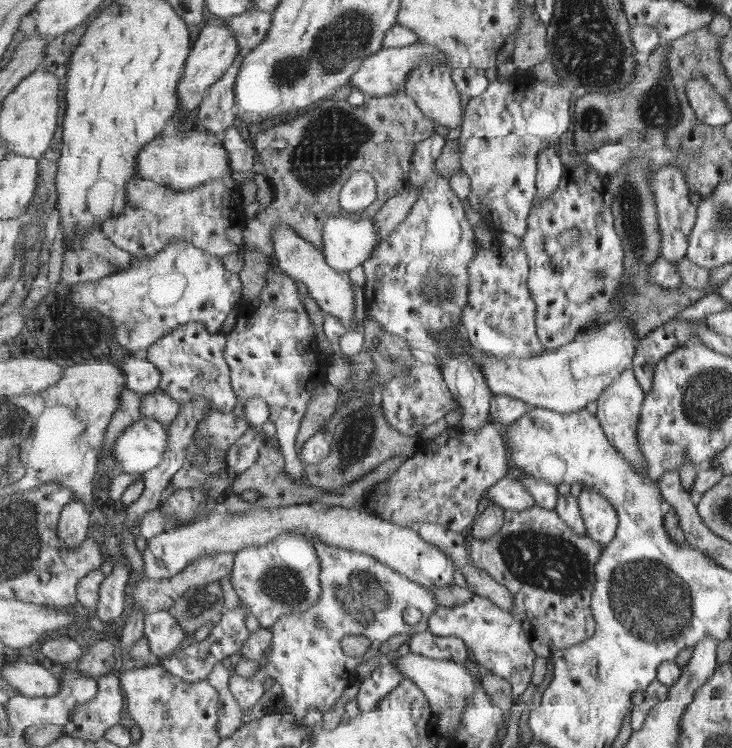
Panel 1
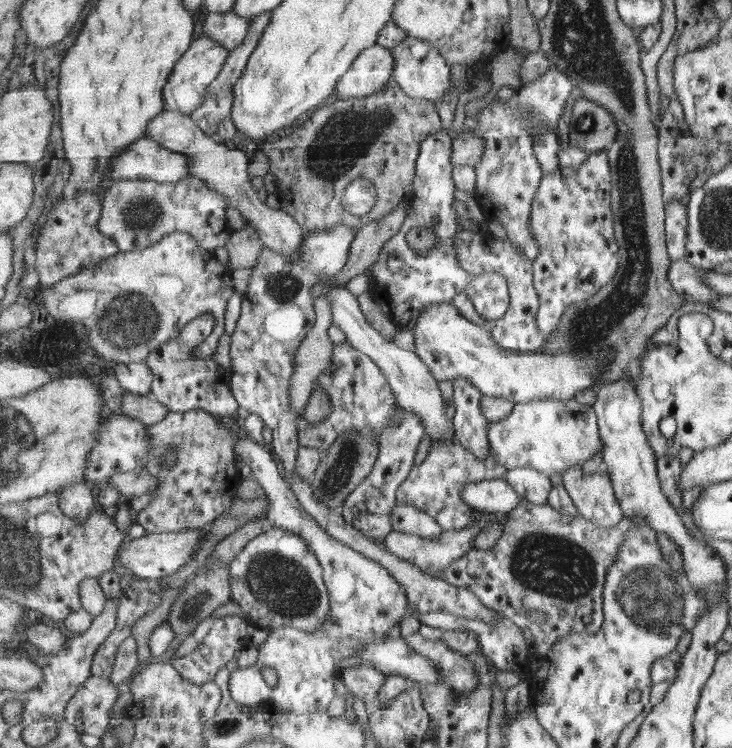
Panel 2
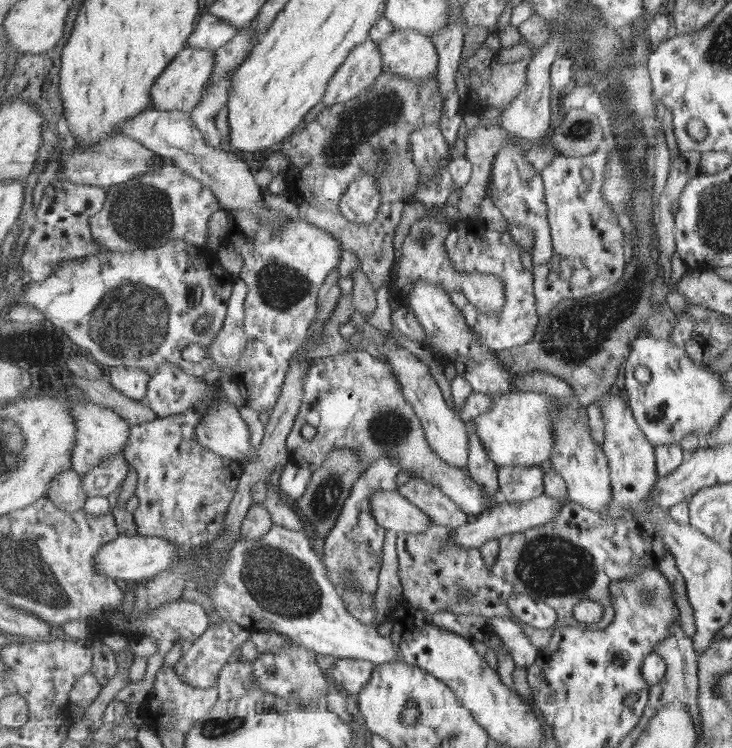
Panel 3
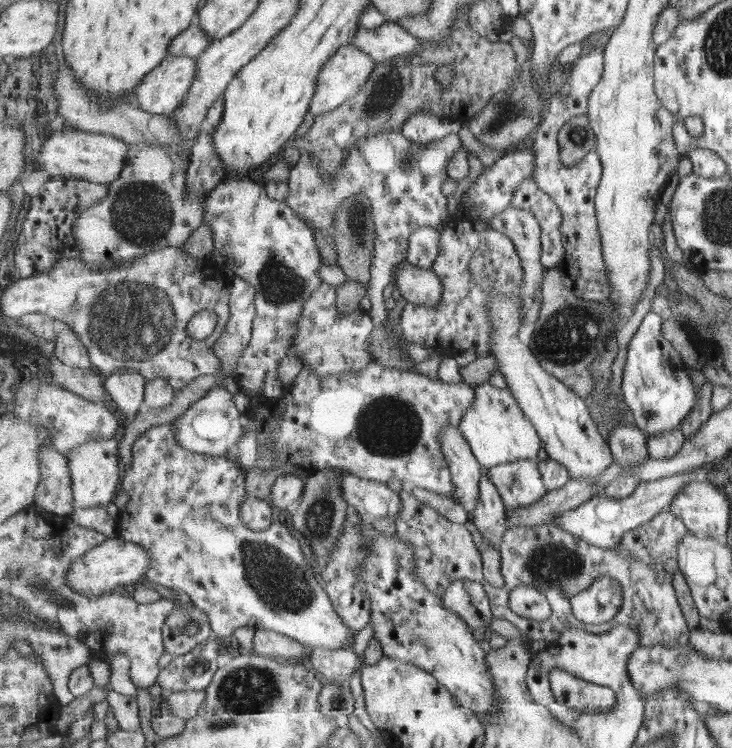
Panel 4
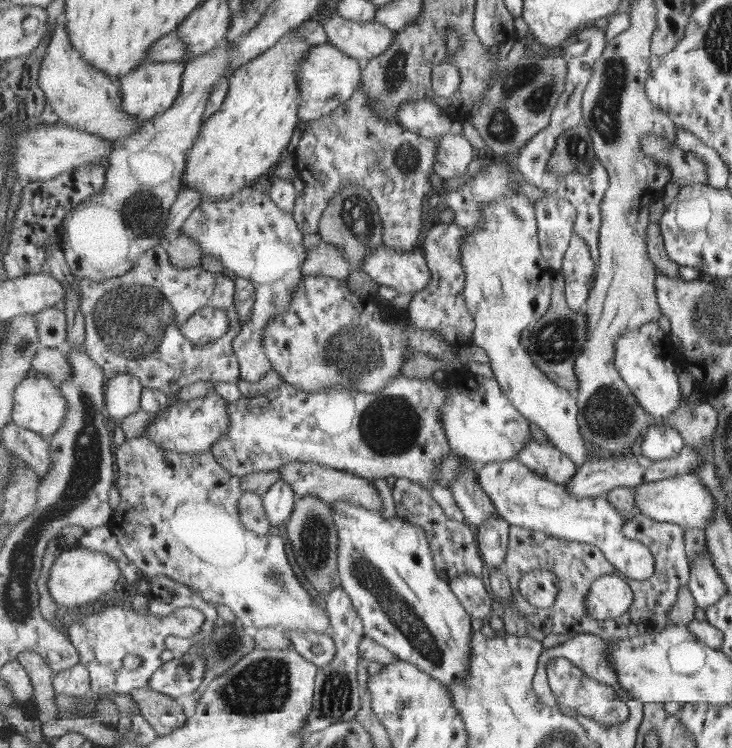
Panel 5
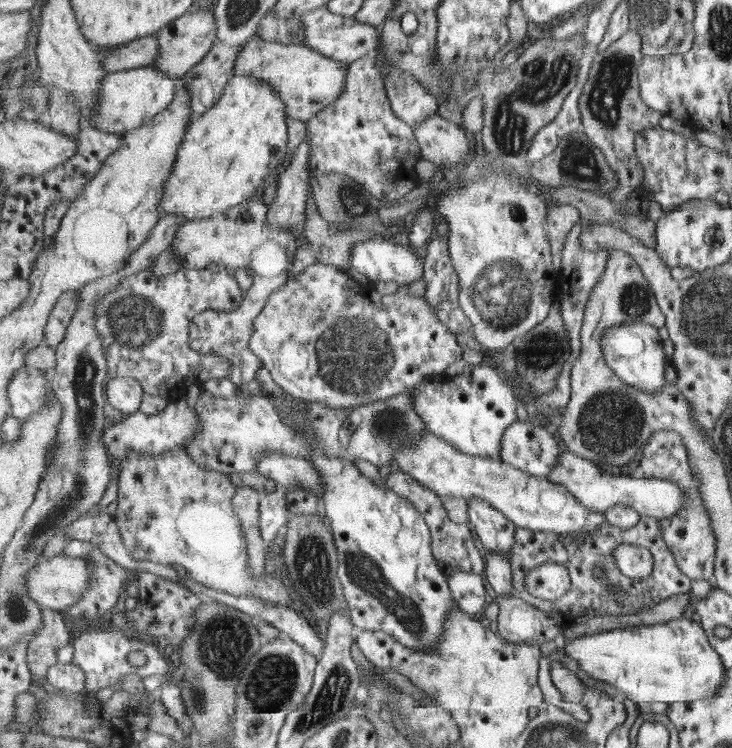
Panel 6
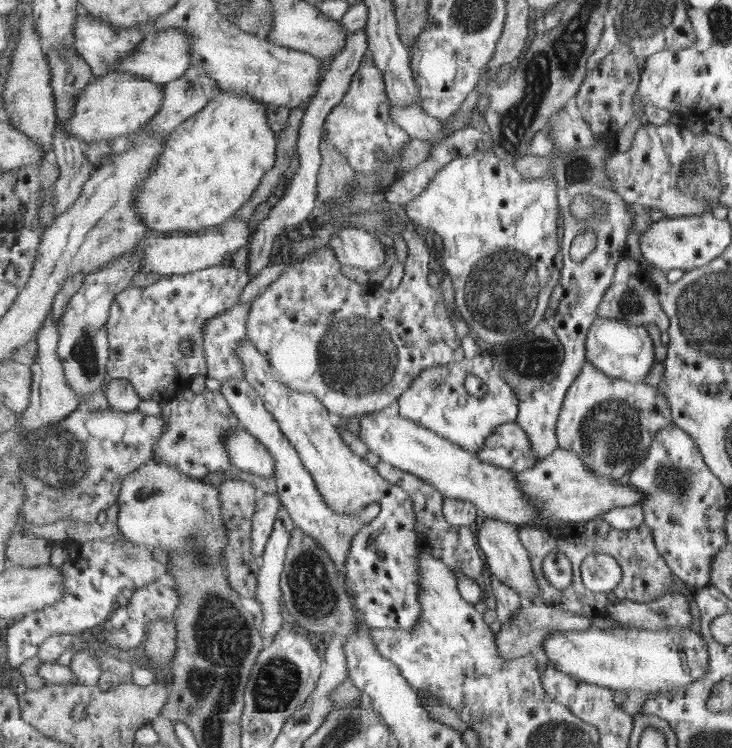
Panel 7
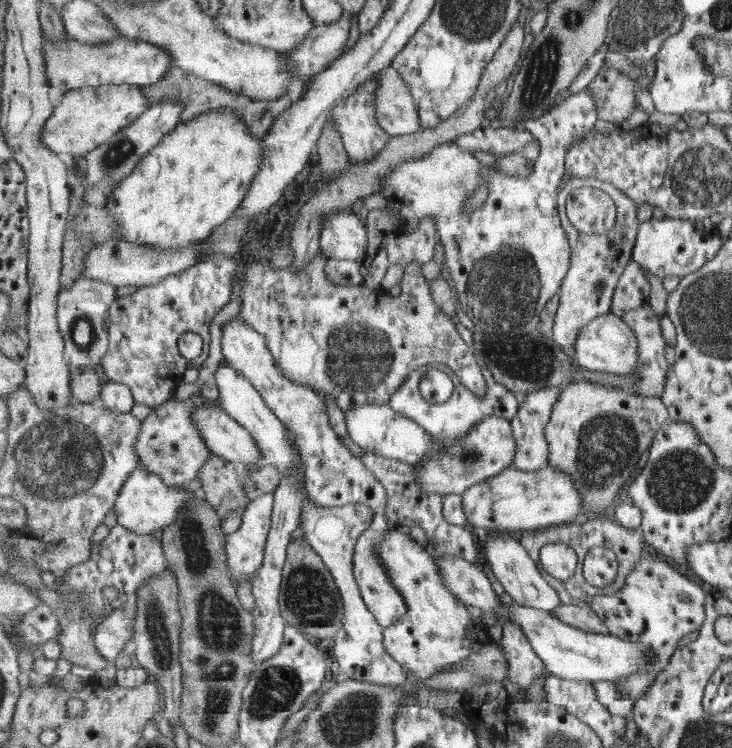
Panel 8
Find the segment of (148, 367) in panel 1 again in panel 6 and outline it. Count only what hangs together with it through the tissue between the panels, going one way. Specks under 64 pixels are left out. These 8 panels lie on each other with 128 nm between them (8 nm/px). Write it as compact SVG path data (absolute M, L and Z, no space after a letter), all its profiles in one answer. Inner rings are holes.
M131 377L109 379L106 386L108 402L127 415L140 410L144 393L142 385Z

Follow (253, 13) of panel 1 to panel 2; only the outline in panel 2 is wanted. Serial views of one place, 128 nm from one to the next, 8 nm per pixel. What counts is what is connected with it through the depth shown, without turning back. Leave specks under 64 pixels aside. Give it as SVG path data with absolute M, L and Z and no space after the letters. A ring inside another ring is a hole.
M208 12L202 24L204 36L223 44L230 52L243 44L249 33L252 19L243 18L233 12Z

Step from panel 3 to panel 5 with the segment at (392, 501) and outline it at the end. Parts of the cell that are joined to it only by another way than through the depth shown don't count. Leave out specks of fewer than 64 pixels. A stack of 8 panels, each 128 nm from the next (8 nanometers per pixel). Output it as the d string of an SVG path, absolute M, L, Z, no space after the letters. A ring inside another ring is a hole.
M301 461L288 462L285 465L281 465L280 470L277 471L280 471L282 478L293 486L293 490L297 492L299 498L312 494L313 496L317 496L317 498L323 498L323 502L335 503L347 500L359 503L359 505L365 505L367 509L383 509L383 498L379 496L379 492L375 490L369 480L359 475L313 462Z

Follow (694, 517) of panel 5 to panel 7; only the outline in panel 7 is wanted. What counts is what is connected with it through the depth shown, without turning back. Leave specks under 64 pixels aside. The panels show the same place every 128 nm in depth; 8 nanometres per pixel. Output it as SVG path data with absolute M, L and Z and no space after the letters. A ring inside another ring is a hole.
M561 446L535 467L517 472L517 480L521 482L523 492L535 502L537 514L547 522L581 523L603 518L613 508L643 504L643 494L630 483L621 484L609 476L597 474L573 450L563 450Z

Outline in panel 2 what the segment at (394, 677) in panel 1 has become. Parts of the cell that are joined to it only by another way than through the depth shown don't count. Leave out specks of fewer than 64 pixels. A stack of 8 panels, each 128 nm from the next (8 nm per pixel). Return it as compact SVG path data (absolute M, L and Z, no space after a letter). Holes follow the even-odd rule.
M361 664L357 667L346 667L341 671L341 681L352 695L361 699L369 711L375 709L377 695L383 691L387 675L383 670Z

